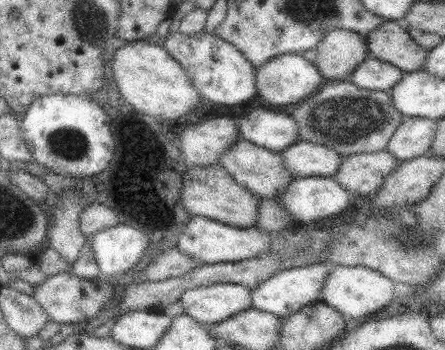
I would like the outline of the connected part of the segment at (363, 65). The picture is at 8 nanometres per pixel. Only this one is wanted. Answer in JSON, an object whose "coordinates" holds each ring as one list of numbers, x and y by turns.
{"coordinates":[[368,56,357,65,348,80,351,84,365,90,387,92,401,81,403,74,399,68]]}

